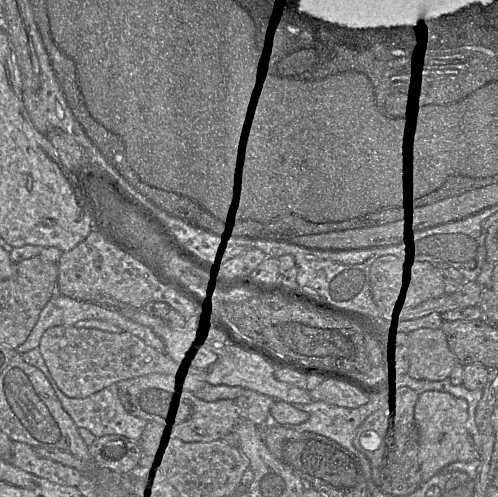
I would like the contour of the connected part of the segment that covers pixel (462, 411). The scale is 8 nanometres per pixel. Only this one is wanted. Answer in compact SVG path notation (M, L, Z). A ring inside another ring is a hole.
M426 391L420 394L416 405L416 423L419 436L419 467L422 481L429 480L453 462L472 462L480 459L467 430L468 403L447 392Z

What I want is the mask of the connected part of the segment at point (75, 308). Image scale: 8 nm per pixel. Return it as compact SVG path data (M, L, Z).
M54 295L44 306L42 309L38 321L32 329L30 335L26 339L26 341L17 347L16 351L19 354L25 353L29 350L36 349L39 346L40 340L44 332L54 326L74 326L79 321L87 320L87 319L97 319L106 321L110 324L113 324L119 327L121 330L129 332L140 339L142 339L148 346L151 346L156 351L160 353L165 353L165 345L163 340L157 336L149 327L138 324L127 317L125 317L121 310L118 309L109 309L102 307L95 303L83 302L74 300L69 297L65 297L62 295Z

